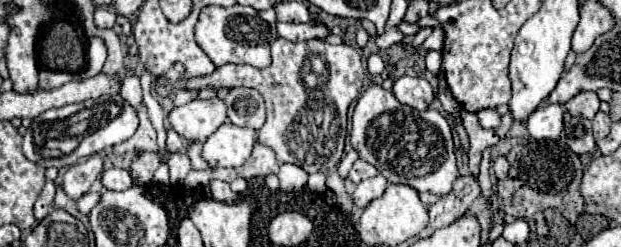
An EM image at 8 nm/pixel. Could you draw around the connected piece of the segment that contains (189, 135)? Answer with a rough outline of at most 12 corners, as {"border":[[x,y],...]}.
{"border":[[220,97],[194,99],[168,115],[188,141],[206,141],[226,121]]}

